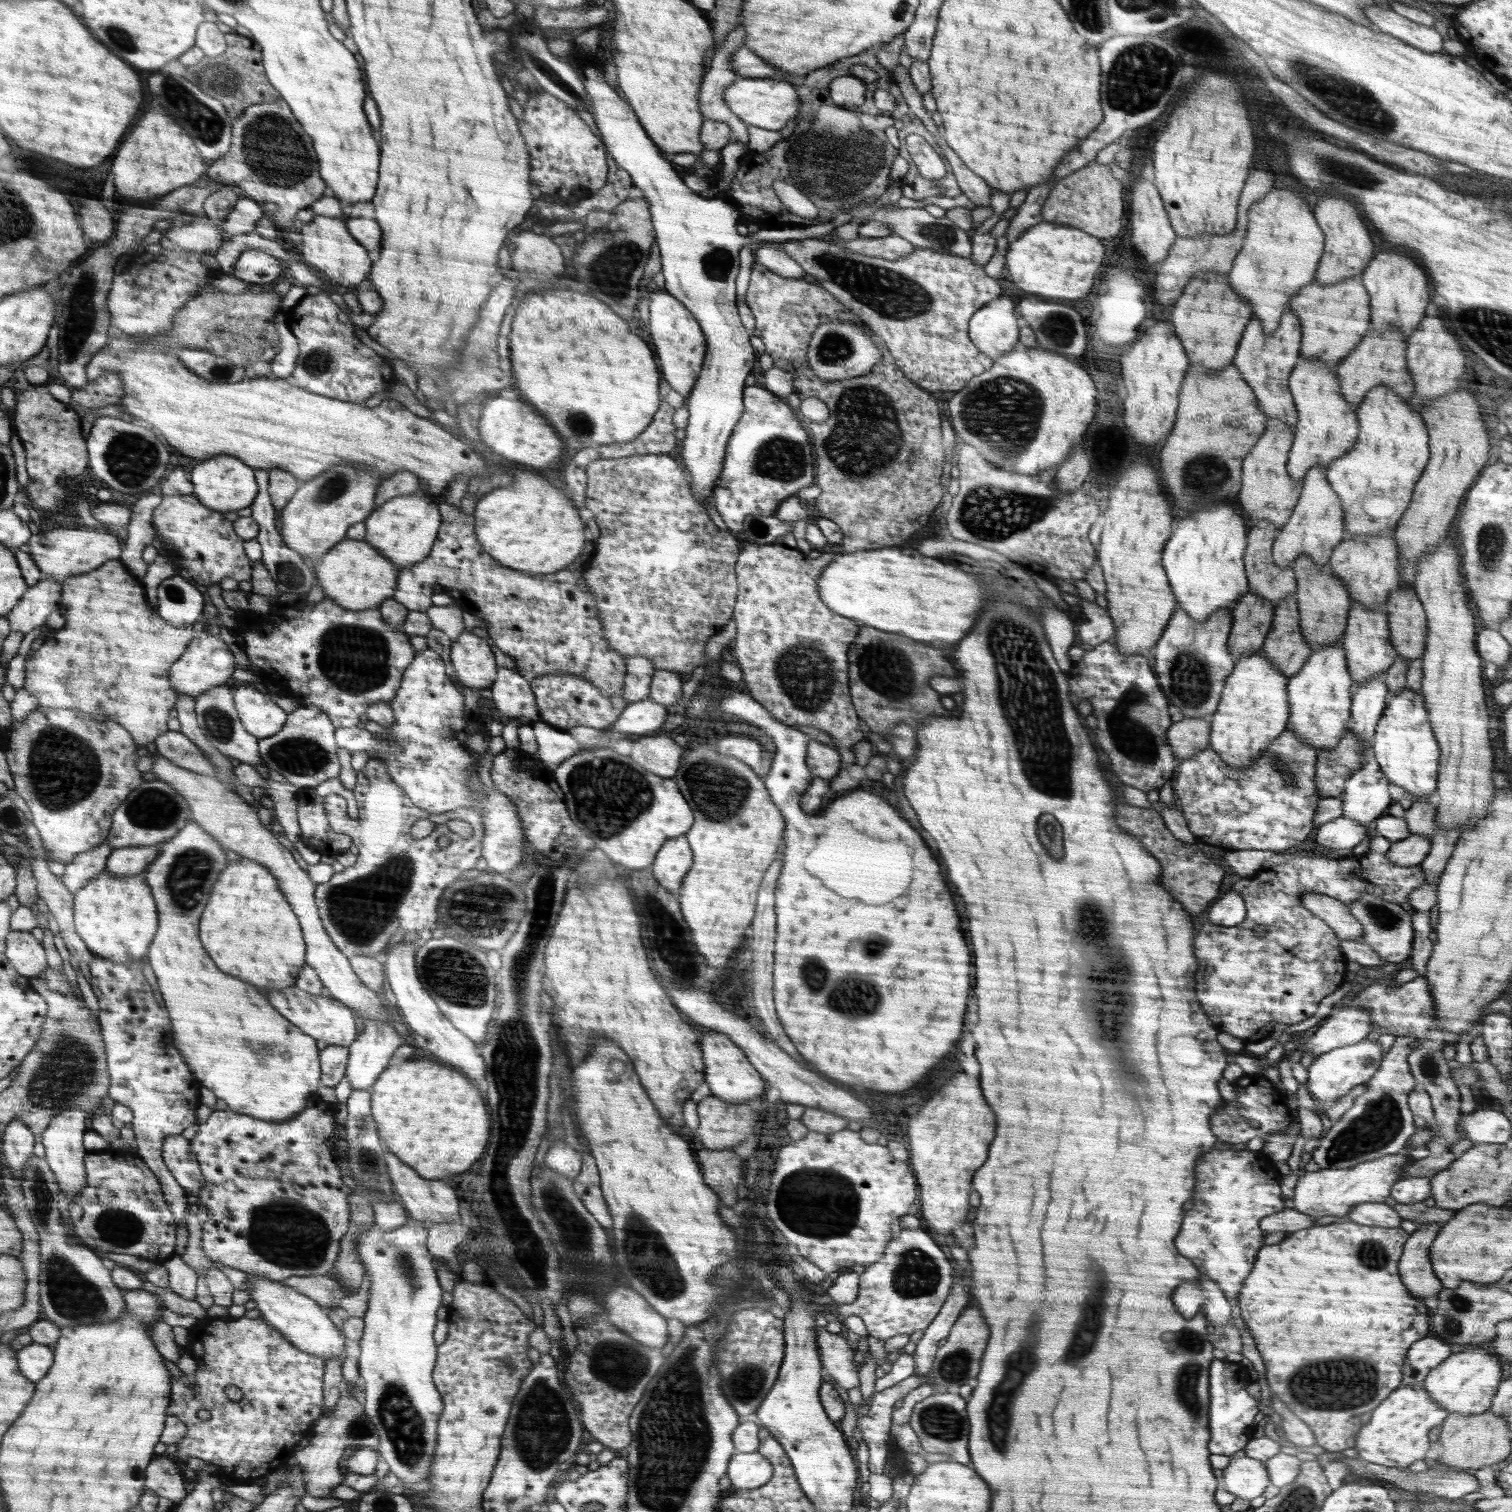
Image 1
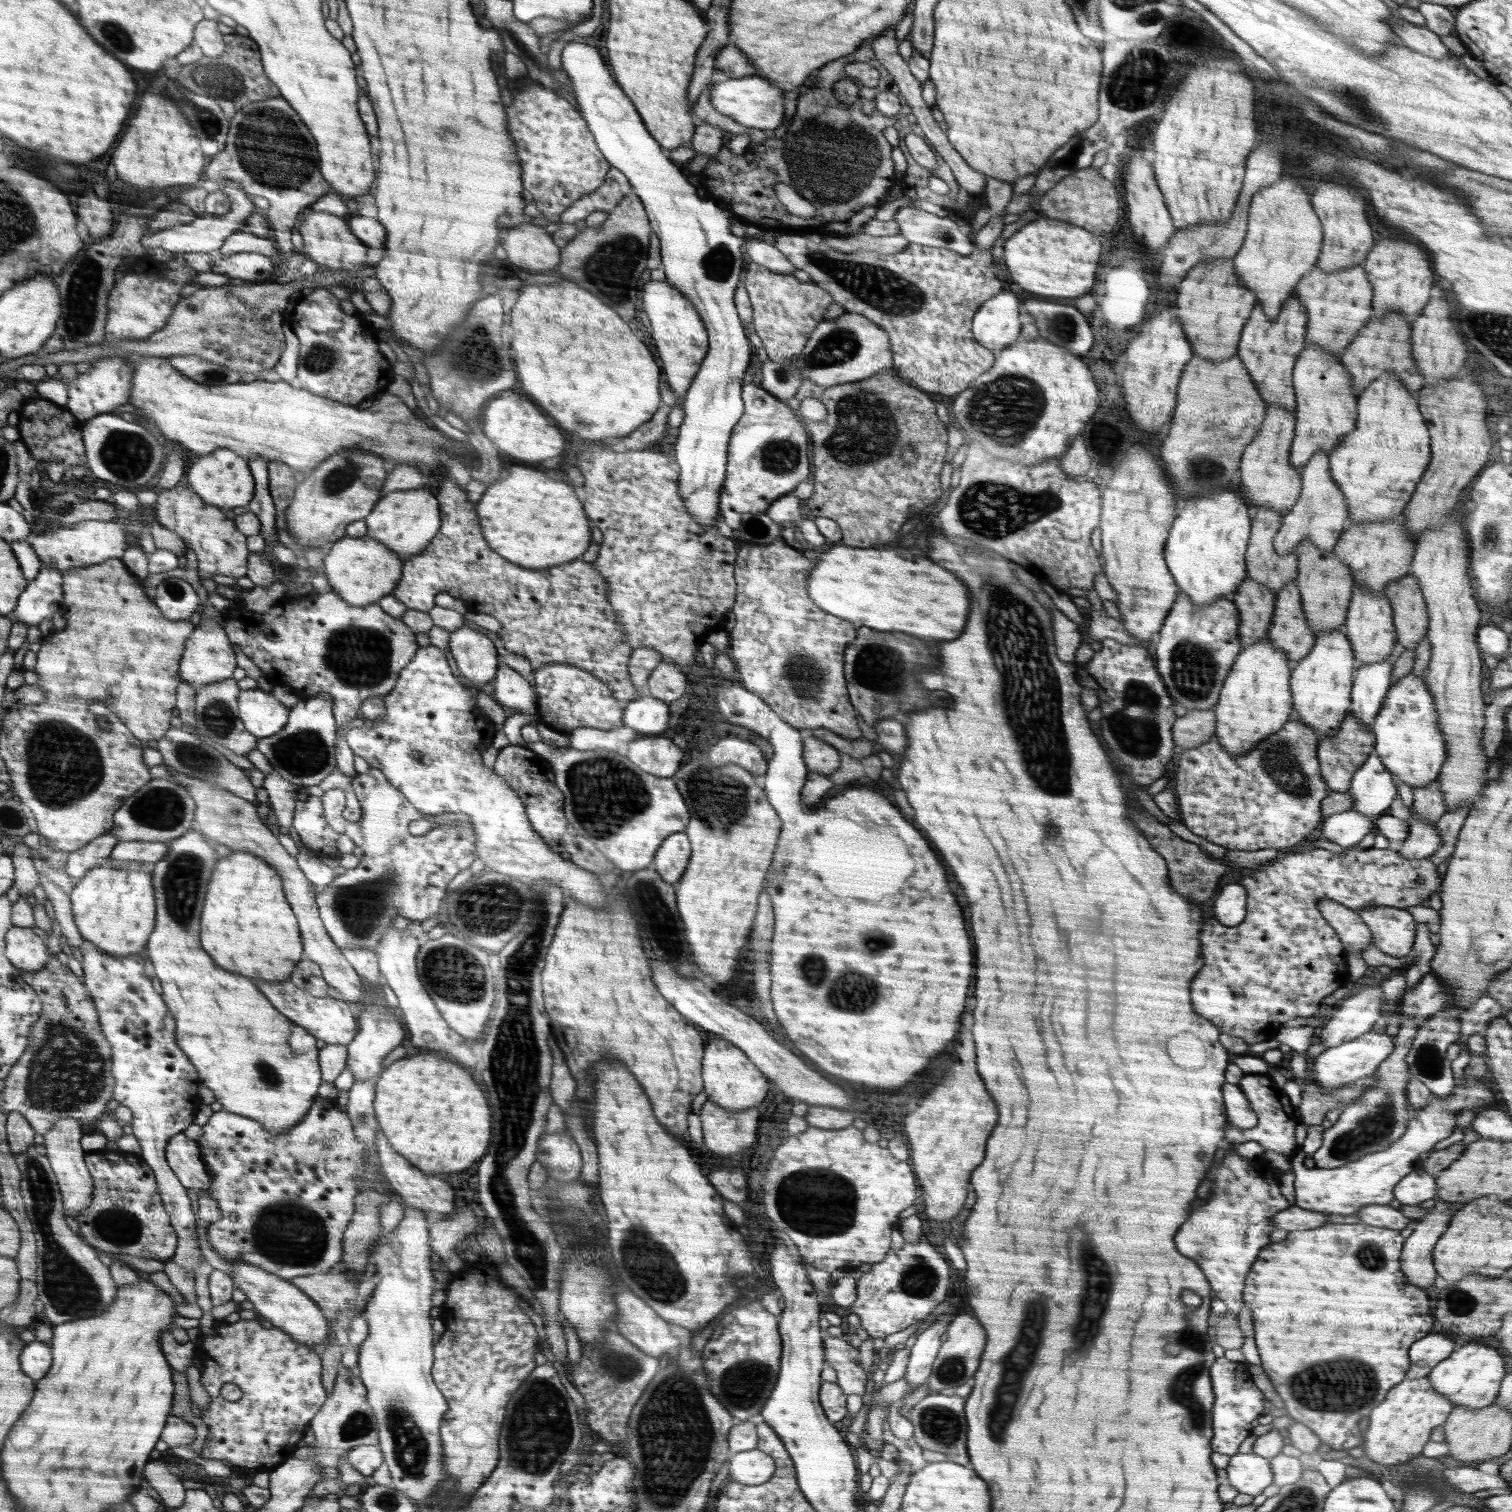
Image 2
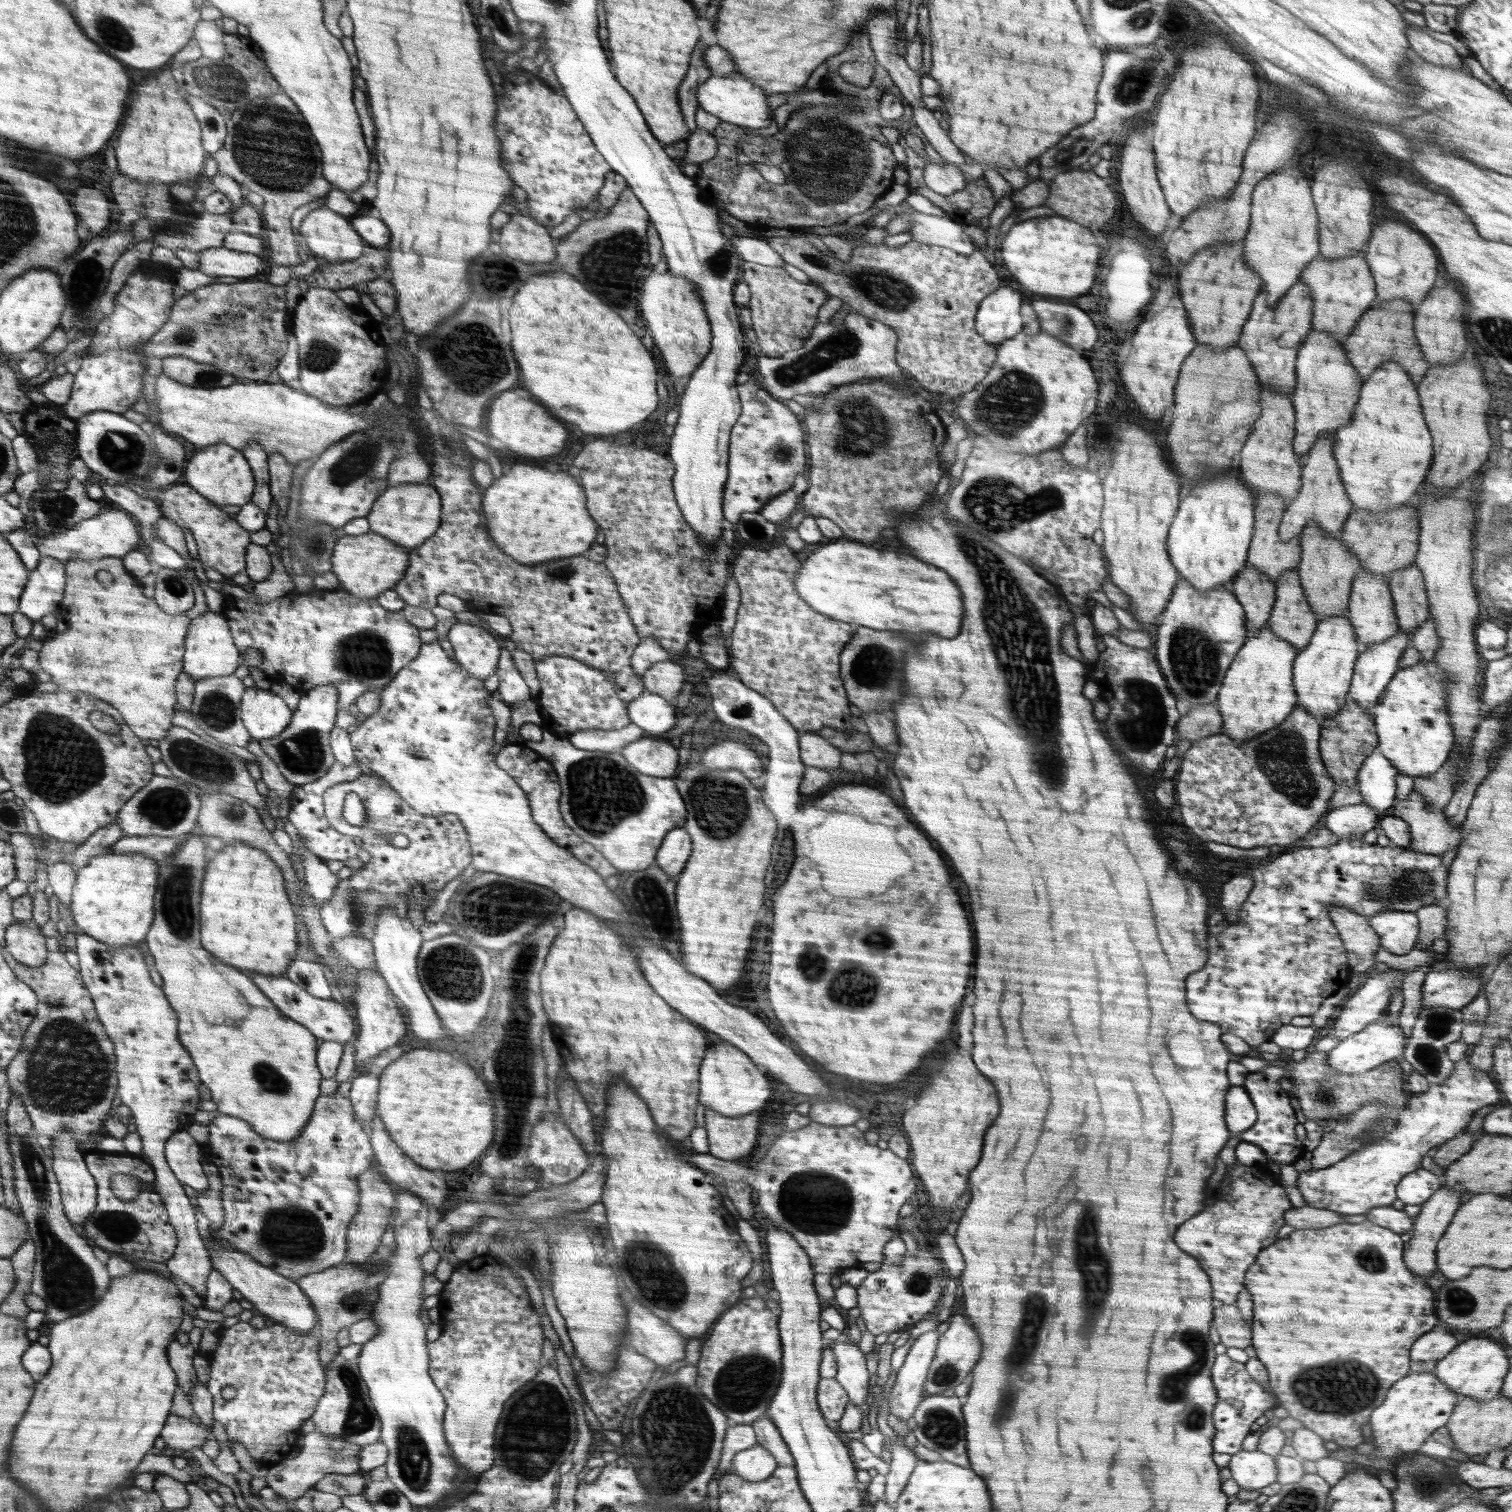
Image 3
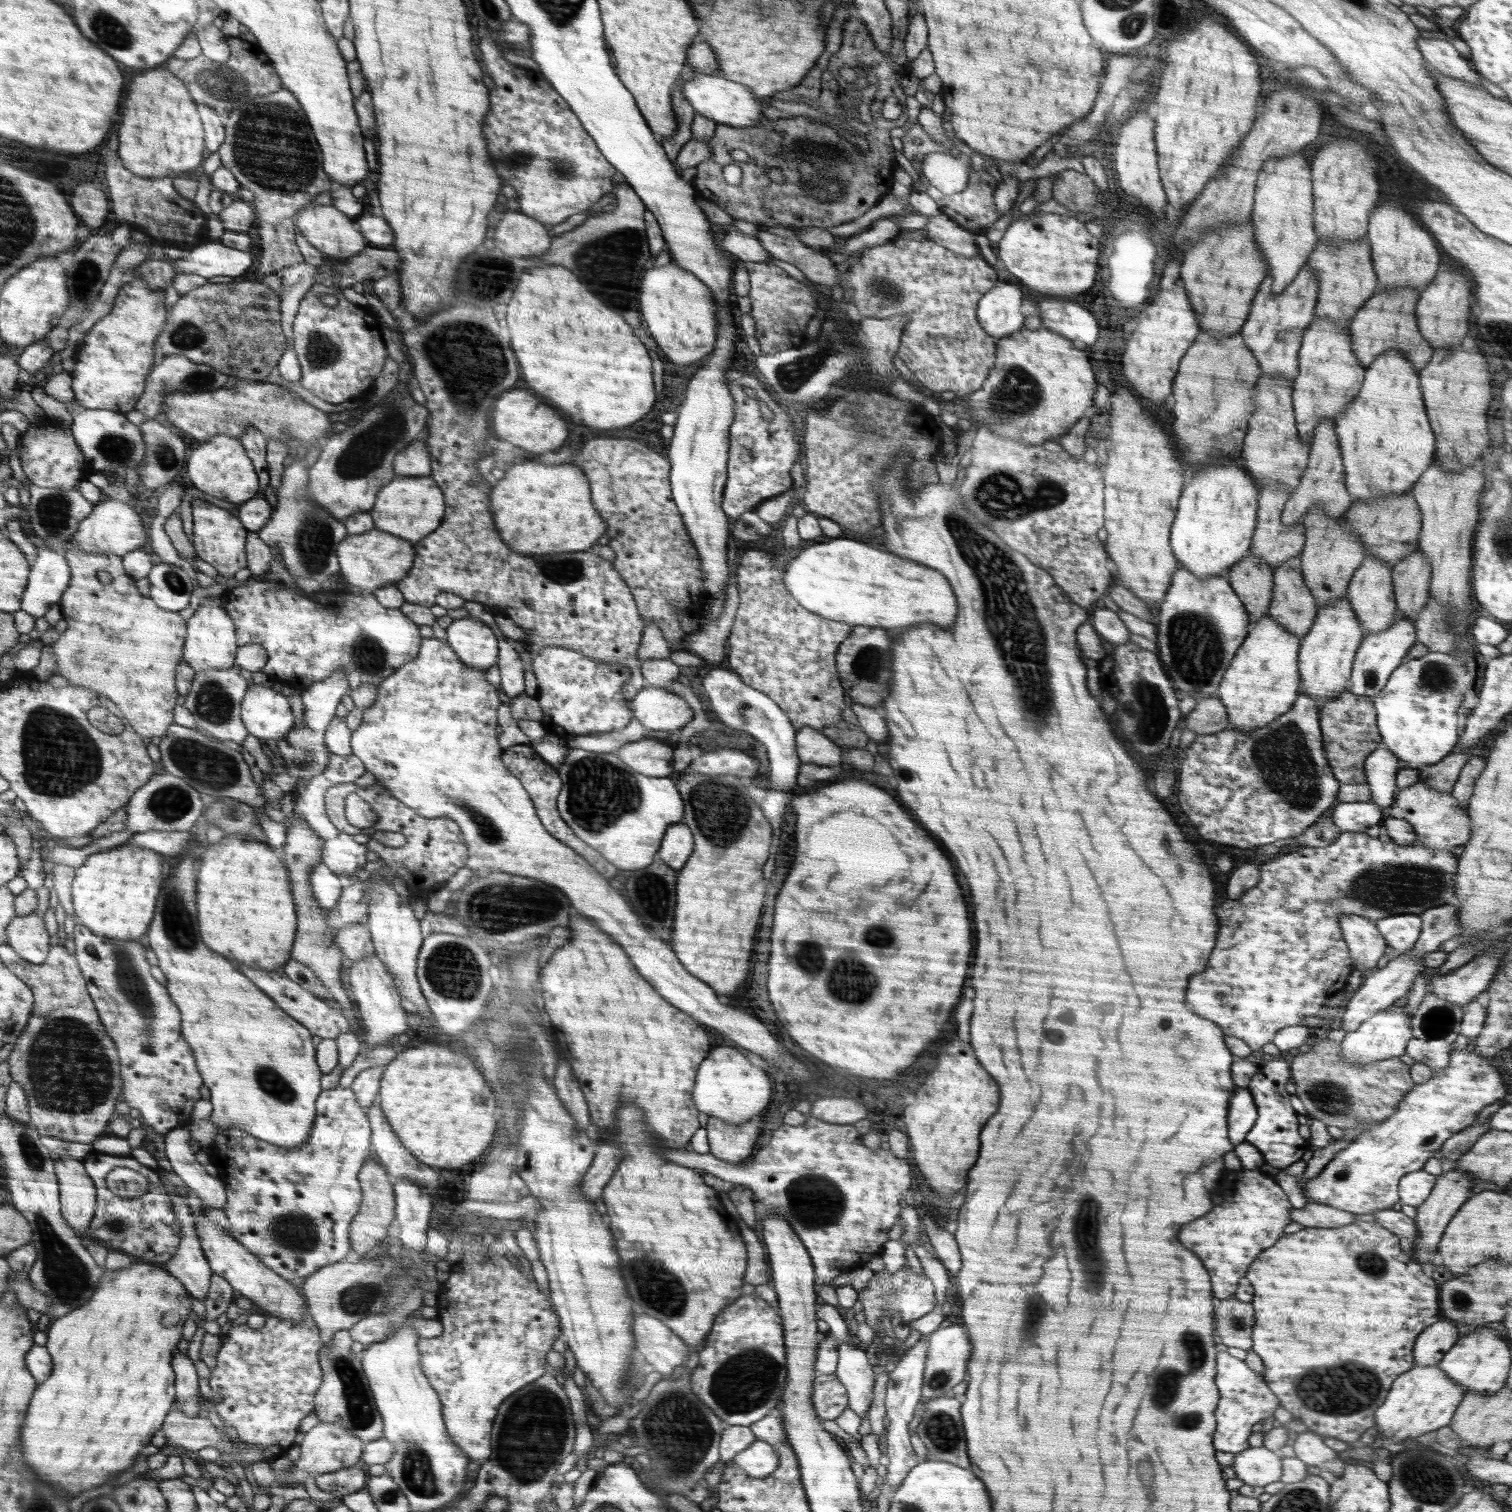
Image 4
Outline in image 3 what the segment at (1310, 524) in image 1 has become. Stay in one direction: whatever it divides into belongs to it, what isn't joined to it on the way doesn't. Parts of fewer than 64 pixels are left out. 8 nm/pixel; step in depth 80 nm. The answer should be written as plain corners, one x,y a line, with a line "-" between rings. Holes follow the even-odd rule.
1323,432
1320,439
1316,441
1316,445
1308,452
1306,462
1302,466
1300,490
1296,498
1286,506
1279,524
1280,542
1299,538
1309,522
1315,522
1326,535
1340,538
1344,523
1347,522
1353,506
1340,480
1338,465
1333,457
1334,442
1335,438
1330,437
1327,432

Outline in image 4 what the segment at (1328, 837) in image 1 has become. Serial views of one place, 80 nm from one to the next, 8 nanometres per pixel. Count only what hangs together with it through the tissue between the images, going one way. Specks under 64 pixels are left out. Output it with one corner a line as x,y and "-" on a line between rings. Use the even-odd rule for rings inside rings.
1370,801
1342,802
1330,811
1332,823
1341,831
1363,832
1382,823
1382,807

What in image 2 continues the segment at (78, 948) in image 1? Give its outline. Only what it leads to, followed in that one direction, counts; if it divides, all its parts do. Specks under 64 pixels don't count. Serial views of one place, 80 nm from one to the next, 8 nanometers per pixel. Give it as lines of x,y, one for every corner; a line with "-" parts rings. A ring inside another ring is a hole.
39,873
38,883
44,888
46,898
50,900
50,904
54,908
55,918
62,929
61,935
66,936
69,948
81,948
83,938
74,923
70,897
44,873

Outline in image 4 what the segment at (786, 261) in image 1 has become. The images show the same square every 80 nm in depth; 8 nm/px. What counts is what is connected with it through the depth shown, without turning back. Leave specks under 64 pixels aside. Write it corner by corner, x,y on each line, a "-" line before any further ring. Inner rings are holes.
728,227
725,233
722,246
734,257
744,262
770,262
772,256
756,237
745,235
734,227

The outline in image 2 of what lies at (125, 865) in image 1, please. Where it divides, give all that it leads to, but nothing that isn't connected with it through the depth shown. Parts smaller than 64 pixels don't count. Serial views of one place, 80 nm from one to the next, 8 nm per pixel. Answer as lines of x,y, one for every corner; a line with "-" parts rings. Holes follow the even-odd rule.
118,842
109,858
116,860
120,866
128,865
130,862
155,864
160,862
168,852
170,852
170,842

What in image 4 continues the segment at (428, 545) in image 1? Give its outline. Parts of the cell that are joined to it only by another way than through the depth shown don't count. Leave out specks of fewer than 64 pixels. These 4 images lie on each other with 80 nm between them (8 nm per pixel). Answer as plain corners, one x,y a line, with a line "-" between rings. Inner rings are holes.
395,476
380,492
374,508
369,510
373,525
390,534
416,542
438,529
445,517
446,498
438,483
430,476

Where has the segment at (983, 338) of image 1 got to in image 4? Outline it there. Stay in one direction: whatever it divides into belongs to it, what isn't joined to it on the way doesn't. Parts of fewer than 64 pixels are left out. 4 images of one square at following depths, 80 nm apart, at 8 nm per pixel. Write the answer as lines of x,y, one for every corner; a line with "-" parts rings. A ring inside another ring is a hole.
998,282
978,302
977,319
982,330
995,340
1019,332
1025,319
1020,312
1020,302
1022,302
1022,292
1018,286
1008,282

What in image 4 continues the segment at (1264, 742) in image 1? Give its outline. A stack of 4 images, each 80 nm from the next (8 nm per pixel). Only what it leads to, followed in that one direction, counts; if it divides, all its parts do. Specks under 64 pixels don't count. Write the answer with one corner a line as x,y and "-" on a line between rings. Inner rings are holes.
1263,616
1250,627
1248,636
1236,651
1217,690
1217,696
1227,708
1228,729
1252,732
1274,722
1293,707
1300,688
1298,670
1300,645
1300,638
1295,634
1290,634
1279,622
1272,620
1269,616

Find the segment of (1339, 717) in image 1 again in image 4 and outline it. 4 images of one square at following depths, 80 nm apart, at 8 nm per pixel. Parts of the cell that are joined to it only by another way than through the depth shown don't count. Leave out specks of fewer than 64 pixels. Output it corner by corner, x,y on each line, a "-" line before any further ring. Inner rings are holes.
1343,596
1337,600
1327,602
1317,615
1308,634
1301,639
1301,645
1298,653
1298,670
1300,675
1299,692
1308,694
1308,698
1316,700
1322,707
1326,702
1332,702
1334,698
1338,698
1346,689
1349,688
1349,678
1353,669
1353,660
1358,648
1363,641
1363,630
1361,624
1356,618
1355,611
1352,610
1349,598

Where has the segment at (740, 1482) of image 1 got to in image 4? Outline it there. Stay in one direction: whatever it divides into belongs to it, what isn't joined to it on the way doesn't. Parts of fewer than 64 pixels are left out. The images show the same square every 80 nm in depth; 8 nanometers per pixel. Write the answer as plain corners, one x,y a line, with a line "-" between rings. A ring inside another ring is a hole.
756,1439
746,1450
736,1454
732,1464
748,1476
762,1480
779,1468
780,1458
770,1442

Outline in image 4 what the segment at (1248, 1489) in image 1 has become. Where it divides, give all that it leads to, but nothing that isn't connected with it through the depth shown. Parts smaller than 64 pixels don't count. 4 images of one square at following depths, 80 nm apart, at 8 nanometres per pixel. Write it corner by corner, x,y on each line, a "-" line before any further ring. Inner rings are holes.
1248,1447
1235,1454
1231,1464
1238,1480
1250,1486
1266,1486
1279,1480
1282,1455
1262,1447

